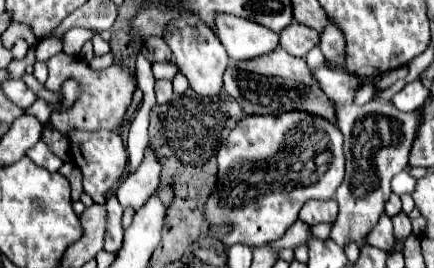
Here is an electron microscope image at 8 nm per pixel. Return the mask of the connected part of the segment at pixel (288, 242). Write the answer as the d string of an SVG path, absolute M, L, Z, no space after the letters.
M297 222L279 242L271 242L269 246L275 248L275 250L281 250L281 248L295 248L299 242L303 242L303 238L307 238L307 226L303 226L301 222Z

